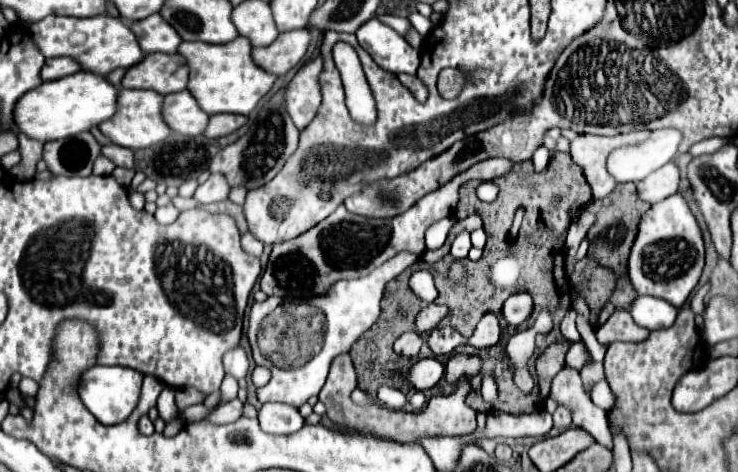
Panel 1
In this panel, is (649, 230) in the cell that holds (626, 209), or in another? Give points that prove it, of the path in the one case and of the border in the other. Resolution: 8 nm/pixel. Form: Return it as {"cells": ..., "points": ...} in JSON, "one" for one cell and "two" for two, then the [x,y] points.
{"cells":"two","points":[[637,295],[630,280],[627,265],[632,246],[638,235],[640,220],[651,208],[651,205]]}

